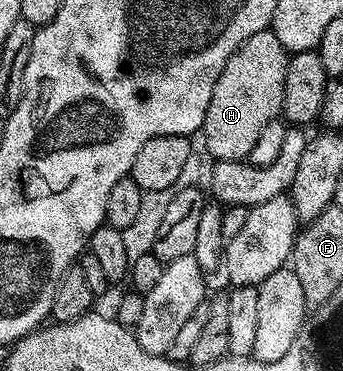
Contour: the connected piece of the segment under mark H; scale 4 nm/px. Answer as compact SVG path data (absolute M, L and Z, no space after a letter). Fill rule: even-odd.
M270 29L253 33L253 37L229 57L225 69L221 69L221 77L217 77L217 85L213 85L213 97L209 97L209 109L205 109L201 128L203 147L212 155L212 160L224 163L246 160L261 129L265 129L269 121L280 118L288 58L289 53Z

